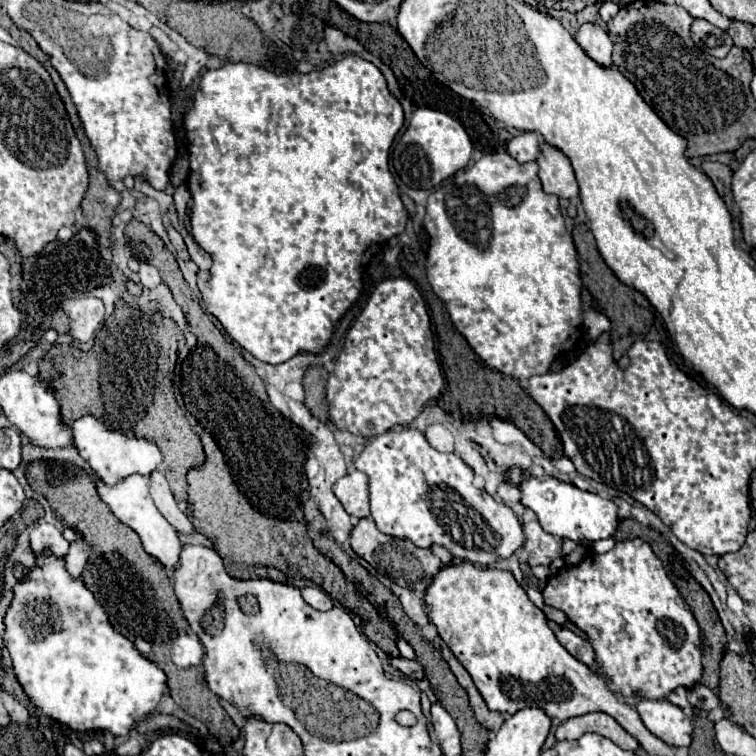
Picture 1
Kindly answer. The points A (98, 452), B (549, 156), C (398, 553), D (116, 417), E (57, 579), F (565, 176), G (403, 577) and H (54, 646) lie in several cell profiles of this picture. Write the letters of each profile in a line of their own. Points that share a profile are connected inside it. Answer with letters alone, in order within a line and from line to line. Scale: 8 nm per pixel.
A
B F
C G
D
E H

